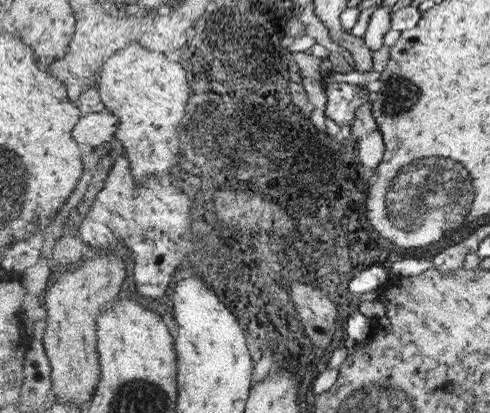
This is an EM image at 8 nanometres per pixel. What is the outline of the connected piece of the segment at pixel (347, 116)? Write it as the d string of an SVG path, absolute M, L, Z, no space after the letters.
M349 83L325 84L328 103L325 119L331 118L340 127L350 125L355 119L355 111L373 97L371 92L363 91L362 87Z

